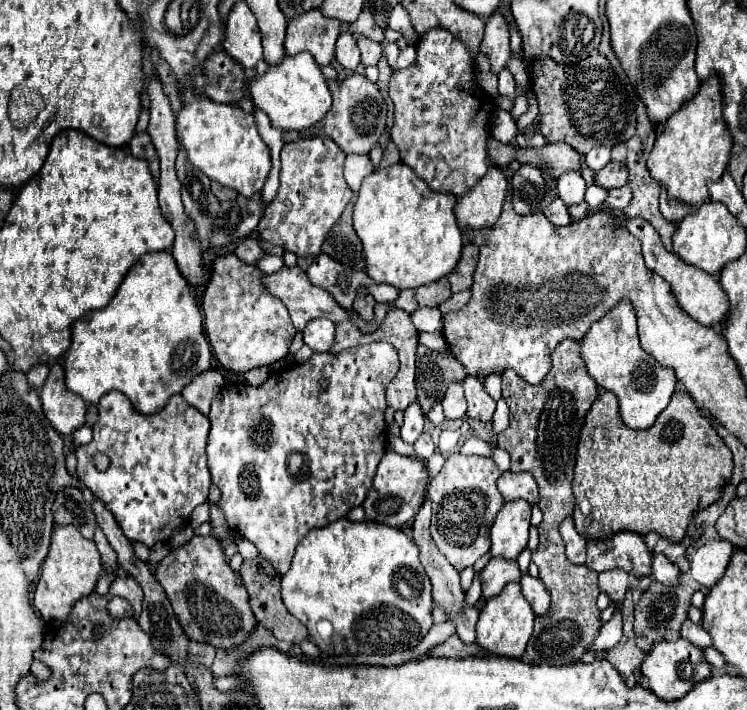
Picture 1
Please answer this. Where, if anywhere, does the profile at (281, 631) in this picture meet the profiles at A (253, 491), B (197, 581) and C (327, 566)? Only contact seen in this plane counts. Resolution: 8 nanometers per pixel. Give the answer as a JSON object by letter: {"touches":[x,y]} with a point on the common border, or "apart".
{"A":{"touches":[270,564]},"B":{"touches":[248,598]},"C":{"touches":[289,612]}}

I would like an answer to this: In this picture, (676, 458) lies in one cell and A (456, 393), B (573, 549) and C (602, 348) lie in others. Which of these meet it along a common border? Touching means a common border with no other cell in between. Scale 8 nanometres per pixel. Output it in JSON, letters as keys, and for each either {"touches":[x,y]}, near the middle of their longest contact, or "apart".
{"A":"apart","B":{"touches":[577,530]},"C":{"touches":[646,427]}}

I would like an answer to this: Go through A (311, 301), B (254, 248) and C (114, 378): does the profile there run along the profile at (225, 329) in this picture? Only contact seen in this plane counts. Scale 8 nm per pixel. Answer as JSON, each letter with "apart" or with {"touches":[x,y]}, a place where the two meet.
{"A":{"touches":[281,301]},"B":{"touches":[243,261]},"C":{"touches":[206,334]}}

